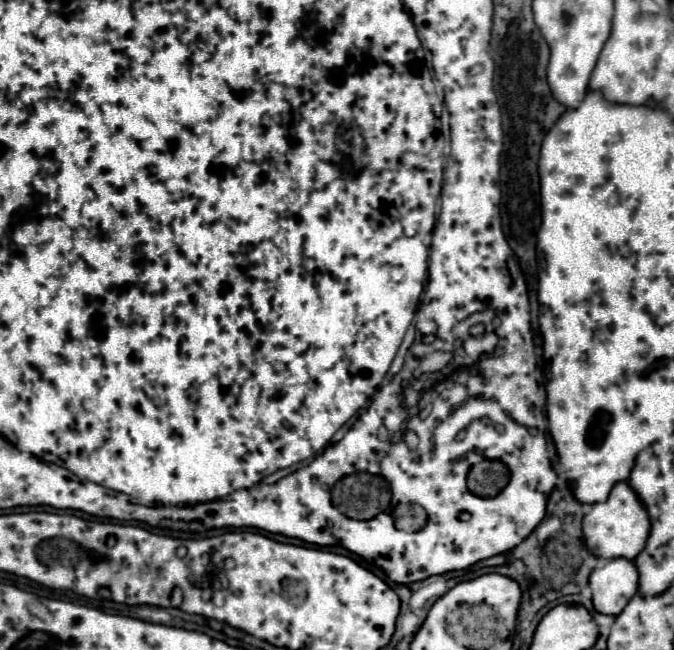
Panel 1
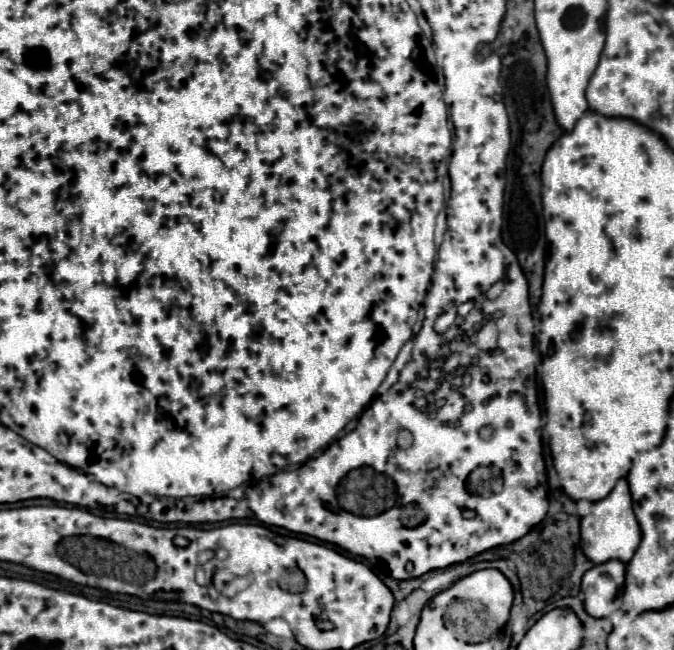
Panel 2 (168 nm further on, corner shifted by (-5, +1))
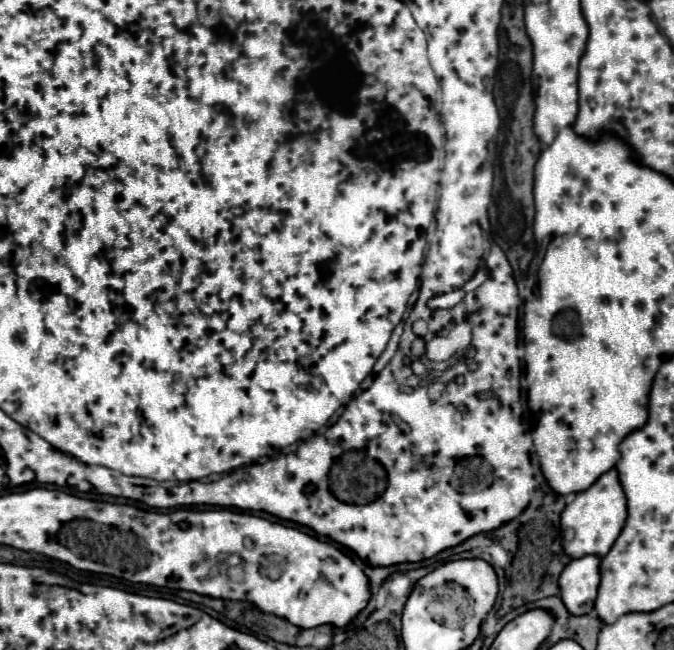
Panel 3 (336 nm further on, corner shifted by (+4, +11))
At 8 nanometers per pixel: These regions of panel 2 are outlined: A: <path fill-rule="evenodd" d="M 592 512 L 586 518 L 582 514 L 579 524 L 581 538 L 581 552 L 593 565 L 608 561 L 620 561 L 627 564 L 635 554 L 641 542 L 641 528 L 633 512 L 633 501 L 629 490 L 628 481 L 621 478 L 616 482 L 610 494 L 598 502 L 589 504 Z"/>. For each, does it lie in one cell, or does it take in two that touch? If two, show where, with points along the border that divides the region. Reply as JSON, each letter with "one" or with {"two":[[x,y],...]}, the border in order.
{"A":"one"}

